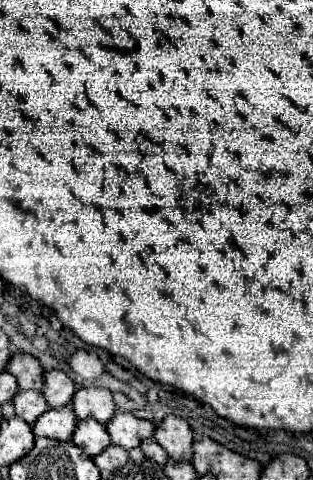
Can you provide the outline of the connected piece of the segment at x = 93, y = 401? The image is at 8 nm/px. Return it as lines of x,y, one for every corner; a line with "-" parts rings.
80,388
74,394
72,408
80,420
94,418
102,424
110,422
116,414
112,392
106,388

